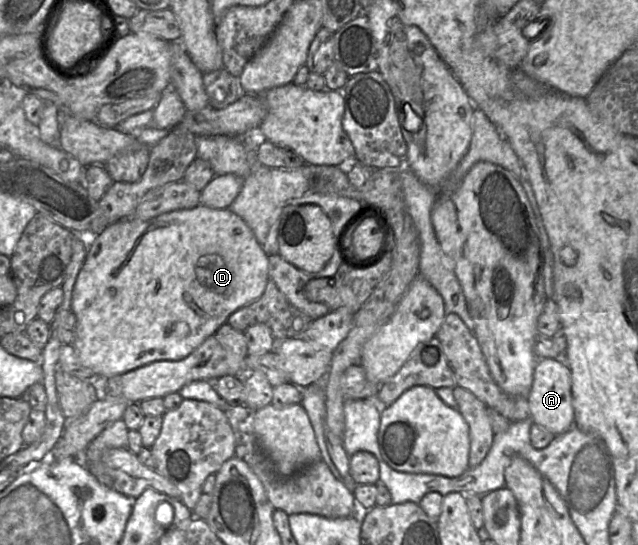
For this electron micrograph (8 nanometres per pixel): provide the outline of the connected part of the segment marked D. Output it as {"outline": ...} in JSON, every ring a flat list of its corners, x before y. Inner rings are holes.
{"outline":[[202,204,189,209,163,213,150,220,123,218,110,224,101,234,88,239,86,259,76,279,71,310,76,317,76,337,73,347,81,364,90,368,99,380,121,375,156,361,180,361,190,355,207,338,214,336,230,315,255,302,264,293,269,281,268,255,244,220,227,209,214,209]]}

